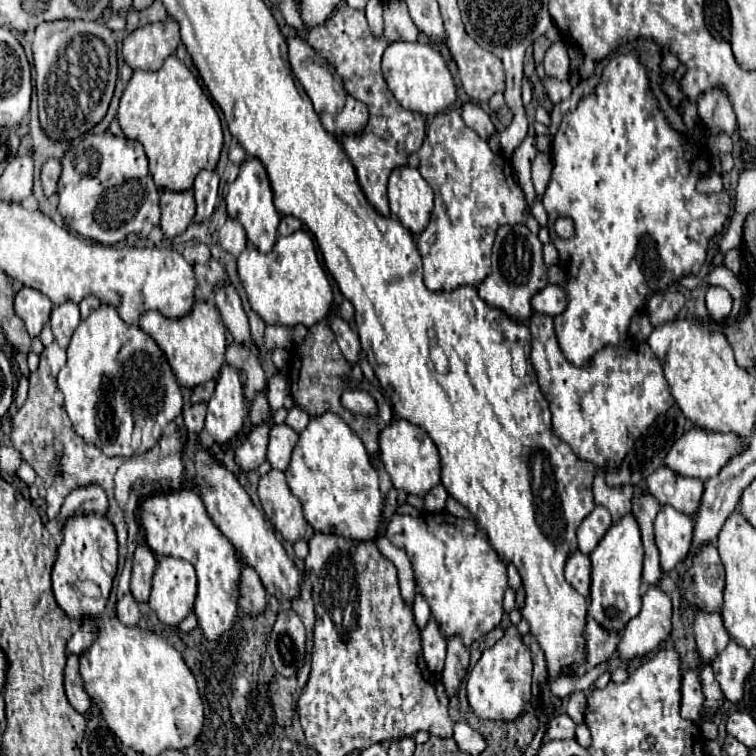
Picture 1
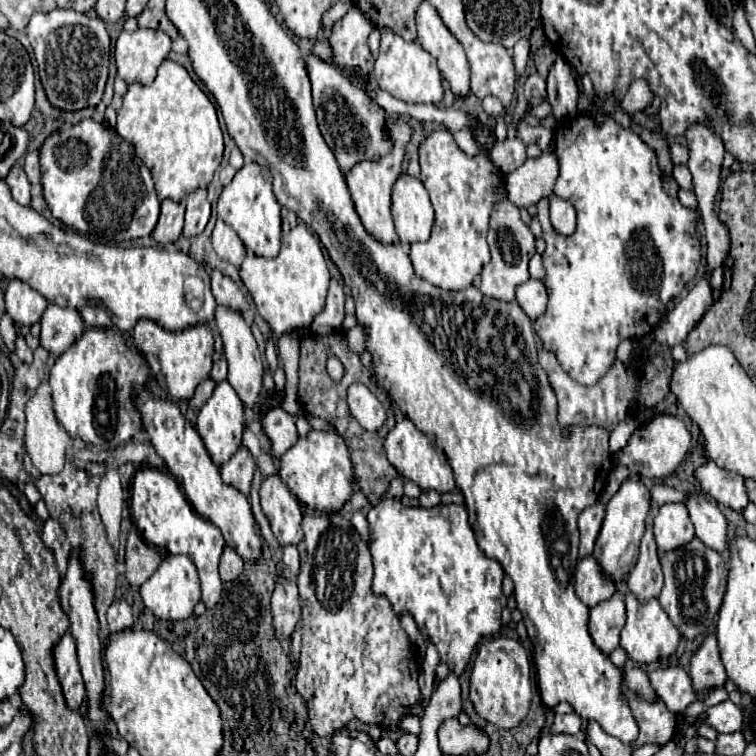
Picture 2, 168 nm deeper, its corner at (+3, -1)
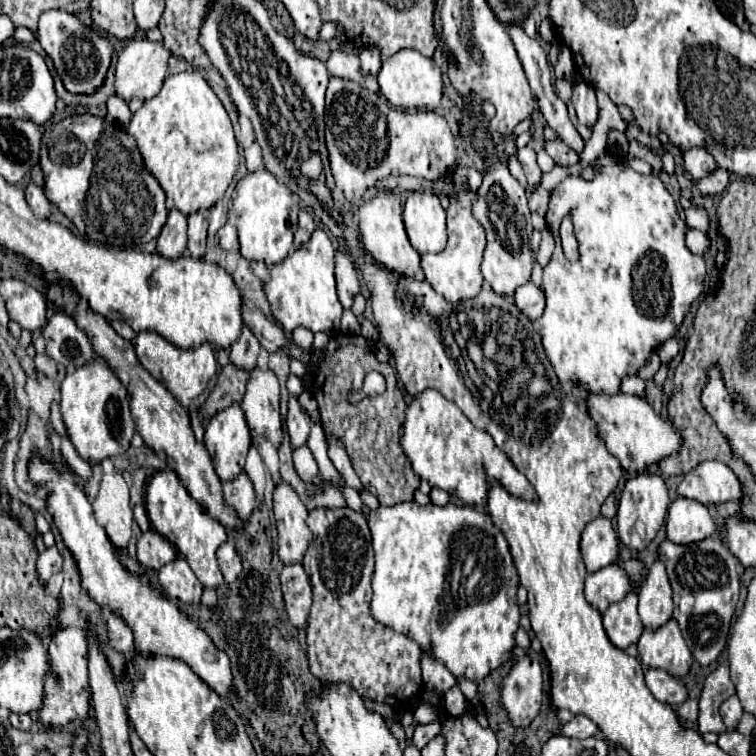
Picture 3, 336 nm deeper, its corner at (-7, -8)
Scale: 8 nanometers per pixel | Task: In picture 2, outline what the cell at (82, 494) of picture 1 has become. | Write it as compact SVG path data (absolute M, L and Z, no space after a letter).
M52 518L50 520L46 520L46 524L44 524L44 530L42 530L42 542L44 542L44 546L48 546L48 550L56 550L56 548L60 548L62 546L62 542L64 542L66 538L64 538L64 532L62 532L62 528L60 528L60 524L58 522L54 522Z

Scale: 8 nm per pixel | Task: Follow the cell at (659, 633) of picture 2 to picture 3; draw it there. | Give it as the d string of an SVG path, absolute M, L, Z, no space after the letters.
M668 619L658 629L644 629L638 653L646 667L662 669L672 677L682 677L692 665L692 653L680 633L676 619Z

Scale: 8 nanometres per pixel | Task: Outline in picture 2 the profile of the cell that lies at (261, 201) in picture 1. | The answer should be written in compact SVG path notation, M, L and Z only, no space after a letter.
M244 164L220 194L216 208L218 216L236 230L244 246L256 256L274 258L280 252L280 204L272 192L272 176L266 166Z

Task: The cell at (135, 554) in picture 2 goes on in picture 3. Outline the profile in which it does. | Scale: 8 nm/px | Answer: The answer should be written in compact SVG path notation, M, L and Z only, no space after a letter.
M156 531L142 533L142 537L138 539L138 545L136 545L136 553L138 553L140 565L144 569L152 569L152 571L158 571L160 567L164 567L176 559L176 549Z

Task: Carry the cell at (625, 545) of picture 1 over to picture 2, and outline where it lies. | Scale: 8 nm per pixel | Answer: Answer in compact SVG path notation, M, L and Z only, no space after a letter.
M640 478L624 480L620 490L606 504L606 516L604 516L602 530L596 538L594 556L600 562L602 570L616 582L620 582L624 576L628 576L628 572L636 564L638 546L640 546L640 538L644 534L644 524L646 524L648 512L650 512L650 490Z

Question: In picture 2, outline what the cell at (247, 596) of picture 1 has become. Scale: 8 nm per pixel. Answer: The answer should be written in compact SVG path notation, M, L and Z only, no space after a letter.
M224 546L224 552L220 556L220 578L226 582L236 580L242 572L242 566L244 566L244 560L230 546Z

